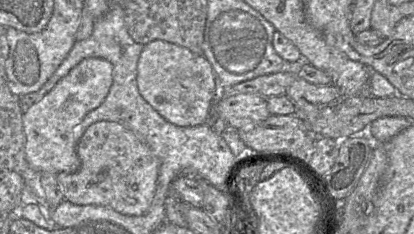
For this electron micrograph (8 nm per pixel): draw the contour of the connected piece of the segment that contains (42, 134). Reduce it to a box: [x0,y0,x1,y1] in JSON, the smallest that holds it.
[24,58,113,174]

